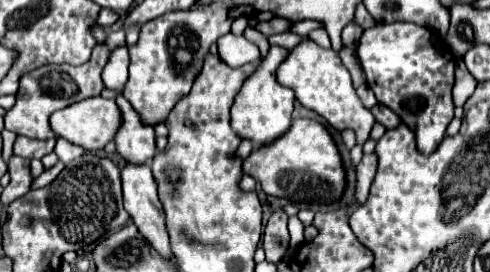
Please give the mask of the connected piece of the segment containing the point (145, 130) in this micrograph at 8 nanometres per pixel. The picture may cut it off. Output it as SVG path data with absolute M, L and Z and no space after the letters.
M118 95L116 97L118 107L122 109L122 127L116 133L116 147L118 153L132 165L144 165L152 161L156 155L156 135L152 127L142 125L138 113L128 105L128 101Z

